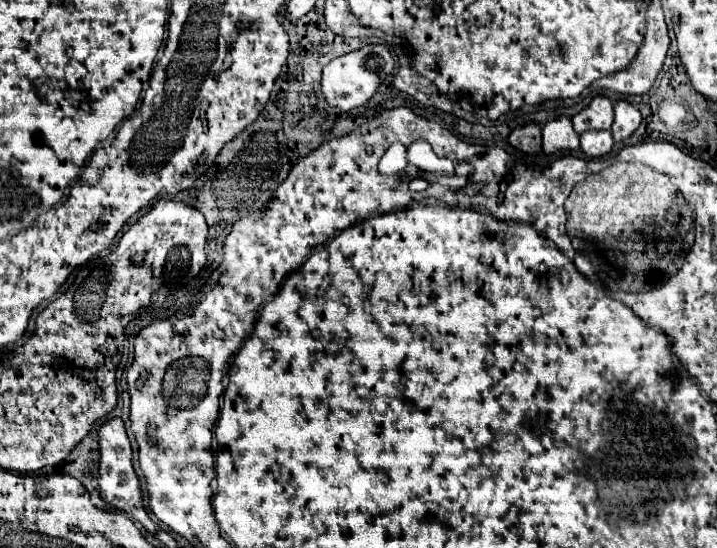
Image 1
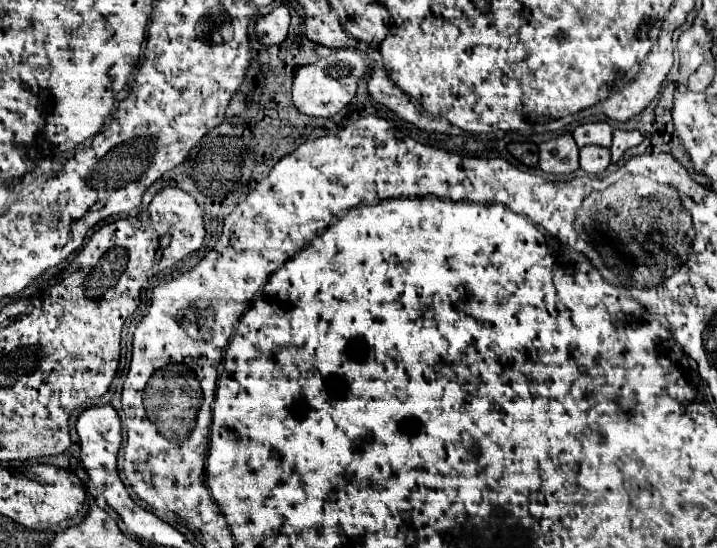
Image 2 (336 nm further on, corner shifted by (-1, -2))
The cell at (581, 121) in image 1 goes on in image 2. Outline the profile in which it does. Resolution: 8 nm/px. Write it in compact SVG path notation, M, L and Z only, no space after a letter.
M606 121L584 123L574 129L574 139L576 139L578 147L584 147L584 145L610 147L612 145L612 127Z

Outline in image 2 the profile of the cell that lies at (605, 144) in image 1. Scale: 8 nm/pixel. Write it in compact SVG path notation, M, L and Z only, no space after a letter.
M586 145L580 149L580 167L586 173L598 175L598 173L606 171L608 165L610 165L610 151L606 147Z

